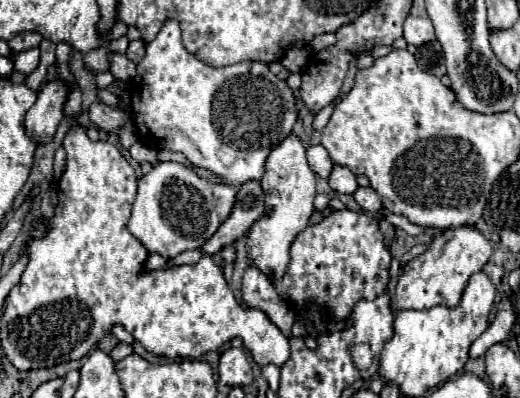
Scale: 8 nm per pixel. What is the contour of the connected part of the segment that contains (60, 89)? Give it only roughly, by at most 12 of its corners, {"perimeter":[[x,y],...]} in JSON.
{"perimeter":[[70,84],[42,86],[26,112],[26,132],[48,142],[68,102]]}

